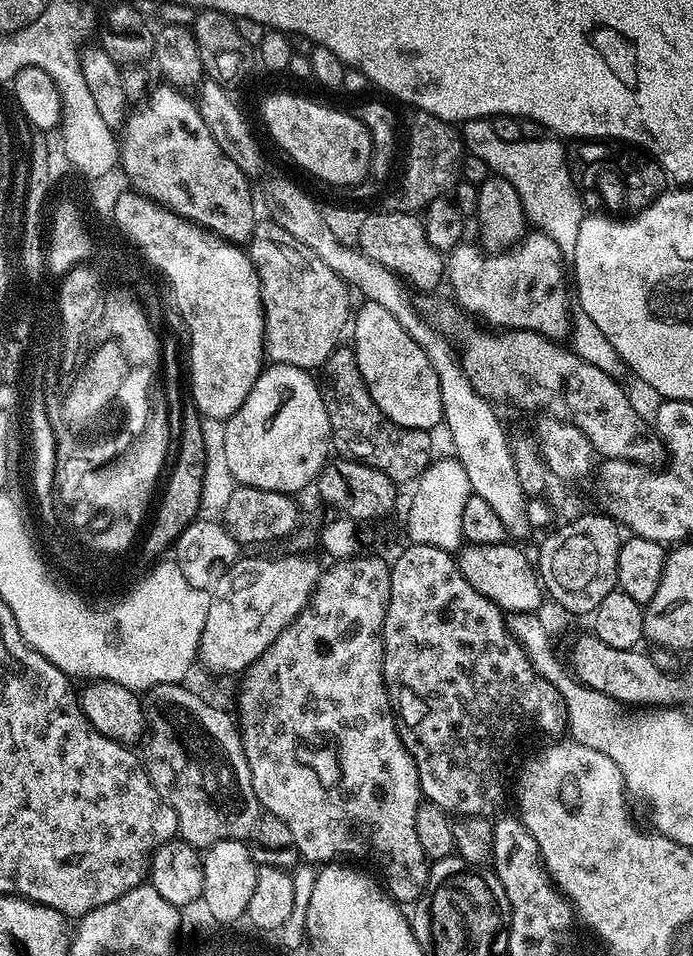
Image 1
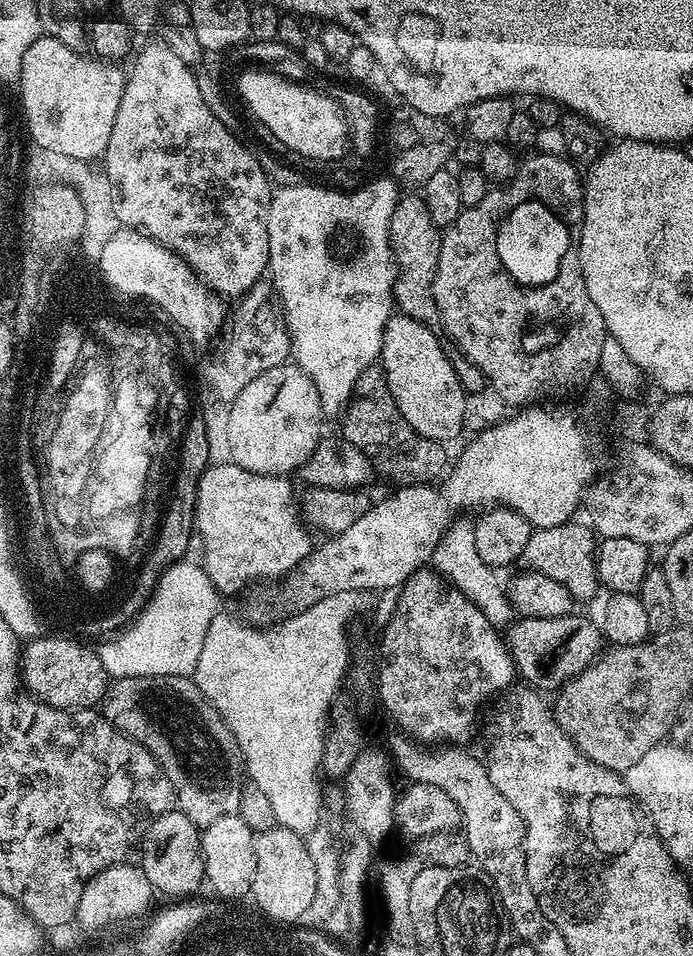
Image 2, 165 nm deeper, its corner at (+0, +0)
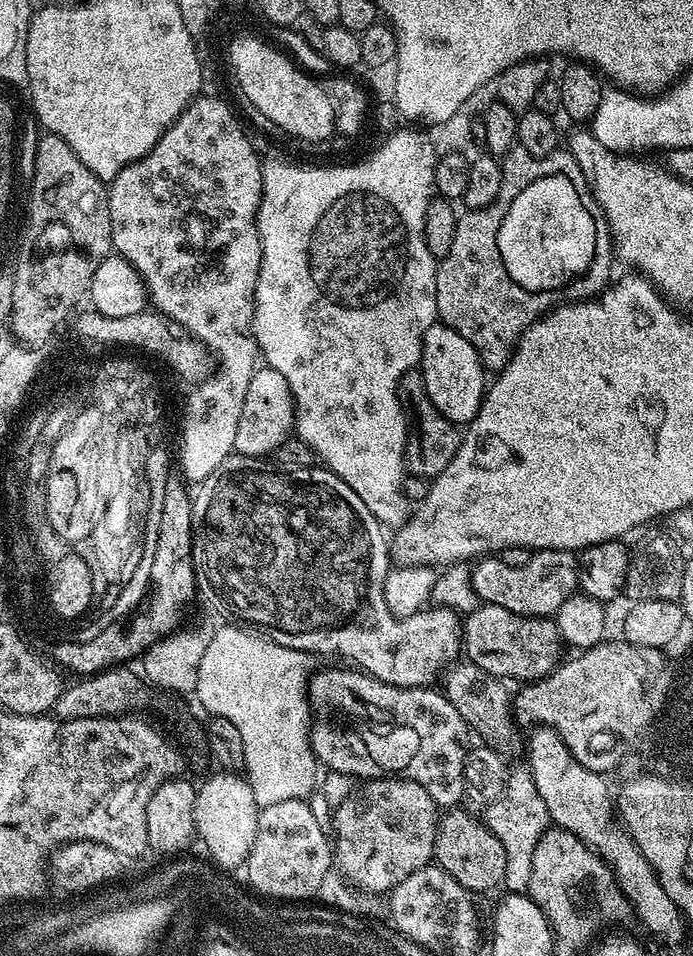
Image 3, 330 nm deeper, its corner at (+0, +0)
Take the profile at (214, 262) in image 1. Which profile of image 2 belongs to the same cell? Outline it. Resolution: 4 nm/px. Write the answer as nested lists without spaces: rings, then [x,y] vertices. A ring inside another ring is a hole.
[[[120,226],[107,237],[98,271],[114,291],[124,296],[141,296],[157,304],[181,328],[181,333],[192,338],[196,346],[214,339],[216,331],[225,327],[225,301],[193,272],[184,259],[135,228]]]

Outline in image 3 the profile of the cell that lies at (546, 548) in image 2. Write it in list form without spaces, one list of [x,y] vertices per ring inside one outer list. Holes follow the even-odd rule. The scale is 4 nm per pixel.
[[[553,548],[533,551],[526,566],[506,566],[506,562],[498,558],[480,558],[470,568],[472,585],[483,603],[502,606],[502,610],[510,610],[519,616],[552,618],[566,598],[577,595],[577,559],[577,553]]]

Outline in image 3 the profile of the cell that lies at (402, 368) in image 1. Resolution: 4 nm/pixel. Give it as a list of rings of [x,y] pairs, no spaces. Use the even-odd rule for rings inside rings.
[[[437,322],[426,330],[418,367],[432,405],[451,424],[467,426],[478,414],[486,391],[486,369],[478,358],[478,350],[474,350],[458,330]]]

